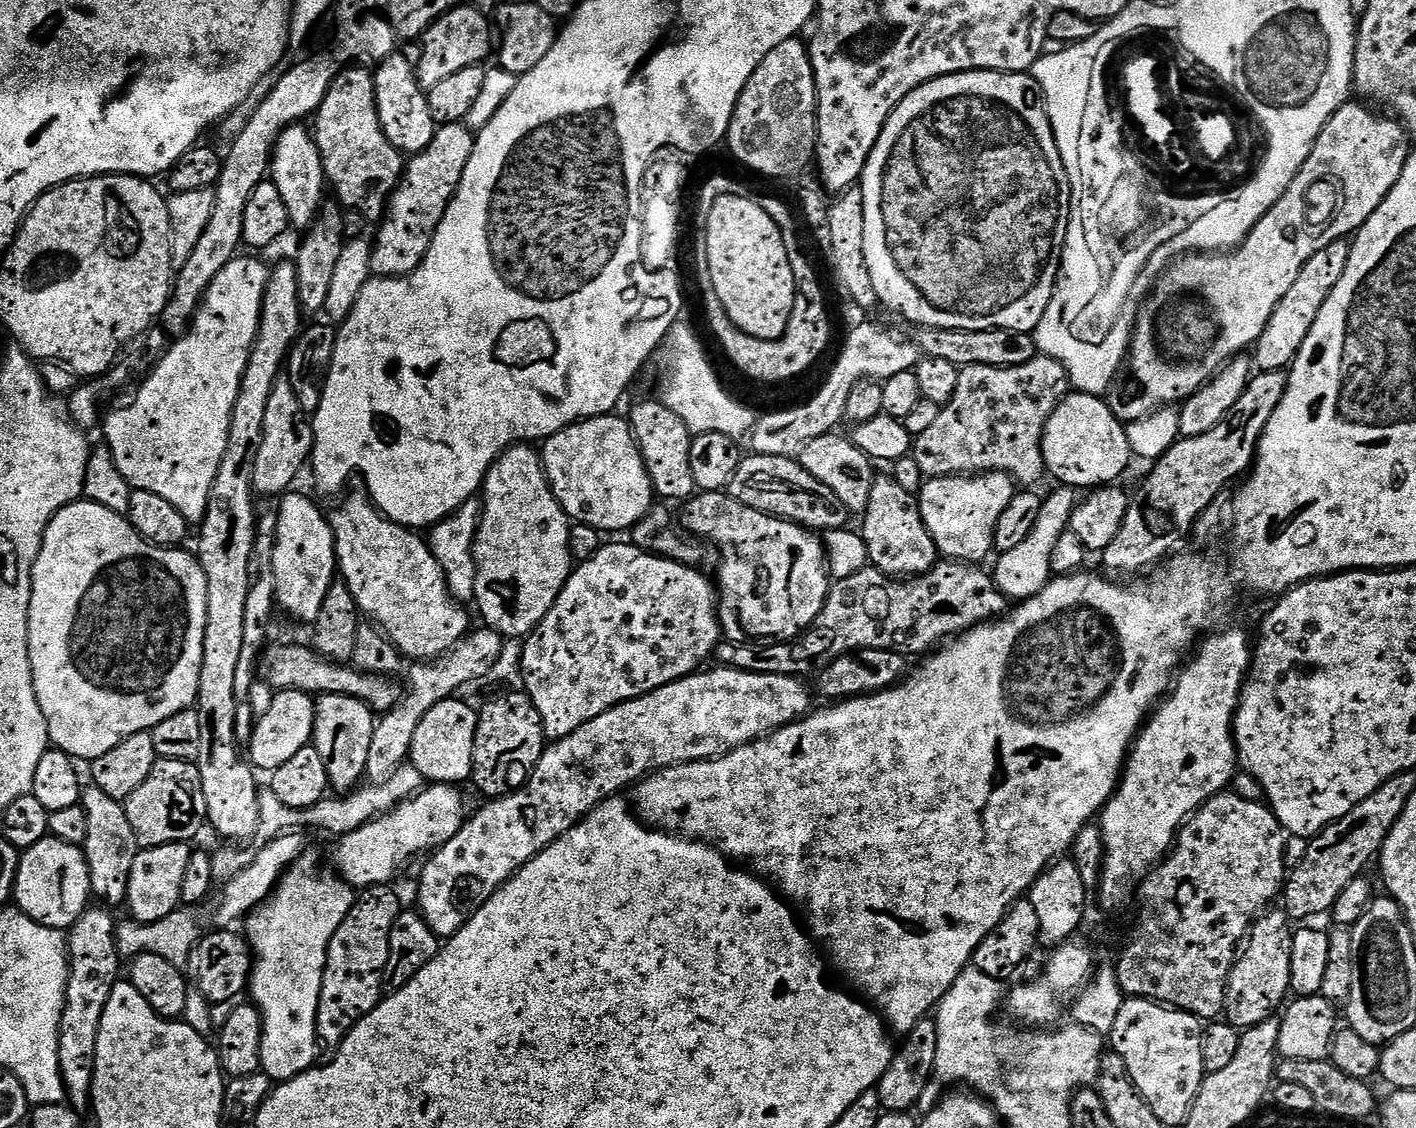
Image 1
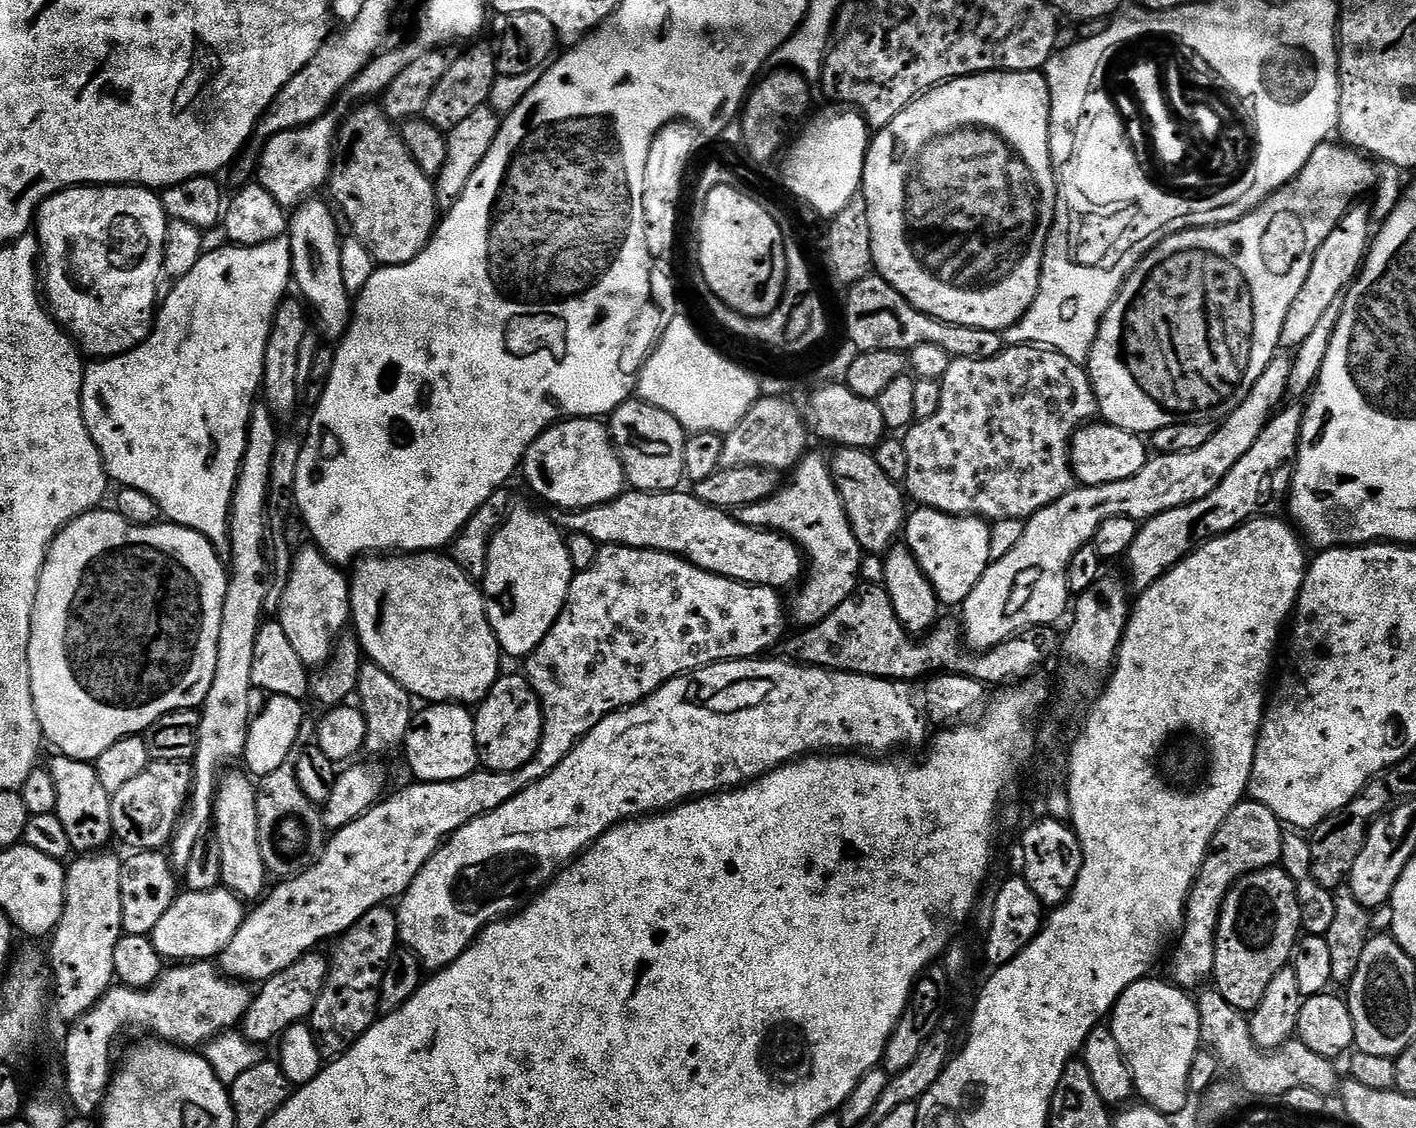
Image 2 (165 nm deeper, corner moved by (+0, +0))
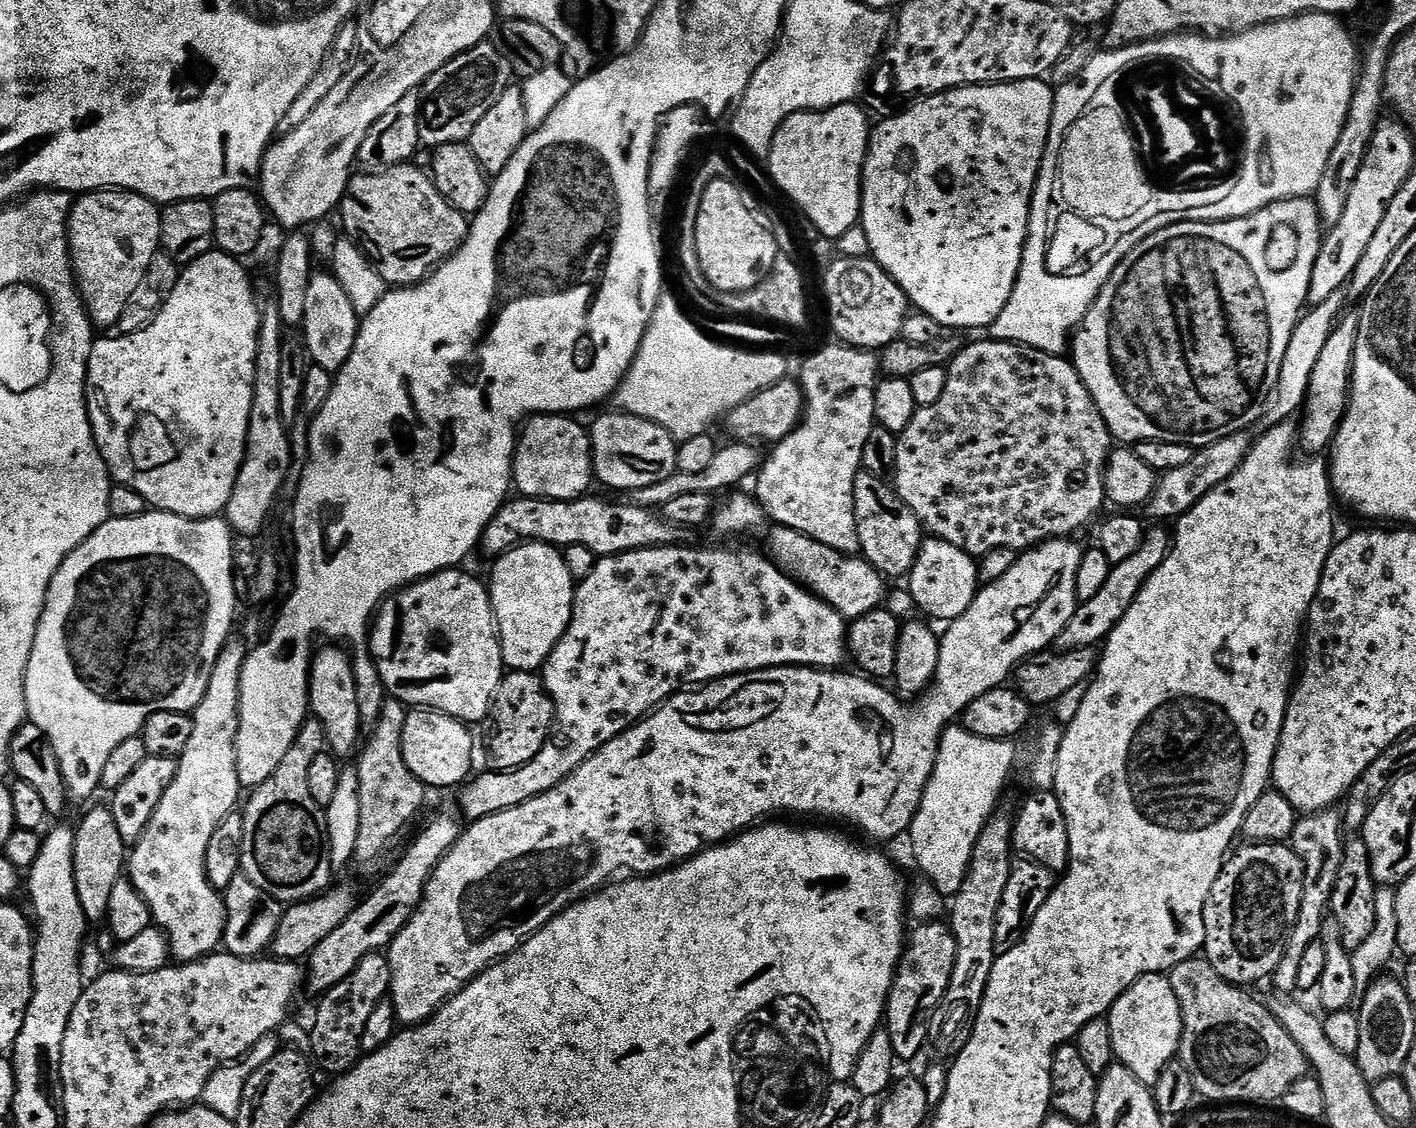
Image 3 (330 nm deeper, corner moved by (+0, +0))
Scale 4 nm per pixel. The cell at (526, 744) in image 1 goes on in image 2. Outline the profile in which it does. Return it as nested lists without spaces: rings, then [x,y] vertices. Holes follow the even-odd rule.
[[[521,674],[514,677],[501,675],[488,691],[488,697],[480,701],[474,712],[474,738],[479,767],[489,772],[513,772],[526,766],[534,758],[543,733],[544,715],[540,709],[540,699],[530,686],[527,675]]]

